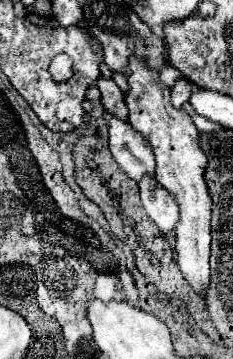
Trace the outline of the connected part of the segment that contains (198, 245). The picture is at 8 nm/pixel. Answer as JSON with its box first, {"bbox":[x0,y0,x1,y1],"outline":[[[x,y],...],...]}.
{"bbox":[125,57,211,297],"outline":[[[139,57],[129,59],[129,91],[125,95],[125,103],[129,107],[129,125],[145,135],[145,139],[151,143],[157,169],[155,179],[169,191],[169,195],[177,201],[181,217],[175,229],[177,235],[177,265],[183,273],[183,279],[187,285],[199,295],[205,297],[205,291],[209,287],[209,245],[211,245],[211,197],[209,189],[205,187],[205,167],[207,157],[201,151],[199,143],[199,131],[193,125],[193,119],[189,113],[177,109],[171,105],[169,99],[169,87],[161,83],[159,73],[153,73],[147,69],[145,61]]]}

